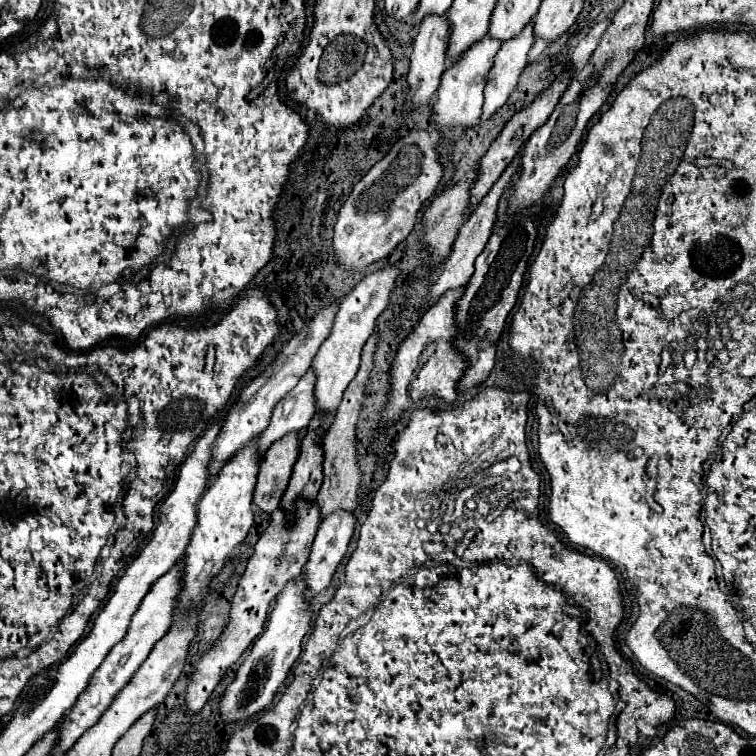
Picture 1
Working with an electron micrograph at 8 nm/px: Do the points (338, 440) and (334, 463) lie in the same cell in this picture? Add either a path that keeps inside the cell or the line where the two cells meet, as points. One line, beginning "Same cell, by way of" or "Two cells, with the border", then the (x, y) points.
Same cell, by way of (338, 461)

